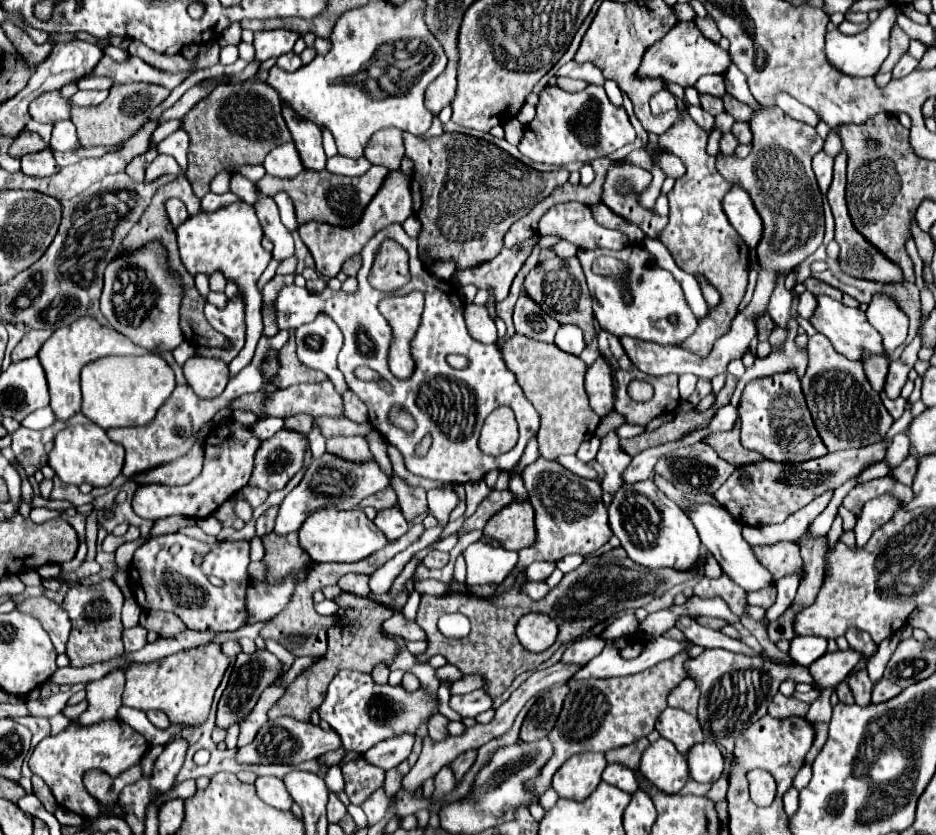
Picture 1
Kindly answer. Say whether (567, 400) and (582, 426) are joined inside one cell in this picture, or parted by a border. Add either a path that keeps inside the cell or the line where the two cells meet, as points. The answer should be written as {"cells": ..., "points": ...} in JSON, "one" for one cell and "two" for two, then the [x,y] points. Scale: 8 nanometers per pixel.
{"cells":"one","points":[[574,412]]}

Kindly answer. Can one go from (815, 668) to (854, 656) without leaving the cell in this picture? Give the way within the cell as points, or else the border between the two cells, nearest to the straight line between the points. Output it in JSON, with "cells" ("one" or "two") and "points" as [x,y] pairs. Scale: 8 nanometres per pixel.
{"cells":"one","points":[[849,655]]}

